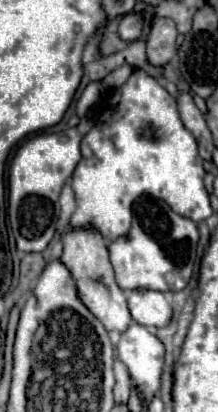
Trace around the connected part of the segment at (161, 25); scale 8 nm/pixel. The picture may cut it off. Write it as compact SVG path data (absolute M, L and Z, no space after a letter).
M158 17L146 39L146 53L150 65L164 65L172 61L176 53L176 25L168 17Z

